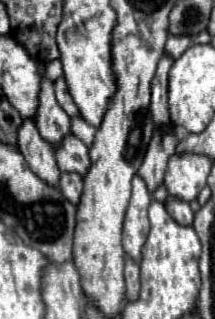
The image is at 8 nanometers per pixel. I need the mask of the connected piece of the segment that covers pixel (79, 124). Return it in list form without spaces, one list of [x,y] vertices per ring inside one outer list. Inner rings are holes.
[[[74,116],[74,118],[72,118],[72,134],[74,134],[76,138],[82,138],[82,142],[86,142],[86,146],[92,144],[94,132],[96,132],[96,128],[90,126],[84,118],[80,118],[80,116]]]

